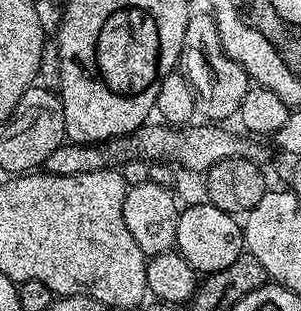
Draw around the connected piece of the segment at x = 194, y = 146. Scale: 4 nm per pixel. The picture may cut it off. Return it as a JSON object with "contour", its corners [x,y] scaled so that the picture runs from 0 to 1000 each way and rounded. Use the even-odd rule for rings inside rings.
{"contour":[[[485,395],[419,441],[379,441],[369,453],[339,453],[332,466],[219,460],[183,473],[183,486],[156,498],[146,553],[169,563],[276,563],[332,543],[399,537],[429,518],[558,521],[588,537],[605,531],[654,563],[678,559],[681,547],[741,511],[821,511],[850,531],[890,534],[897,469],[877,450],[844,447],[797,424],[771,428],[767,418],[748,415],[761,408],[744,399],[668,395],[658,415],[565,408],[545,395],[508,399]]]}

